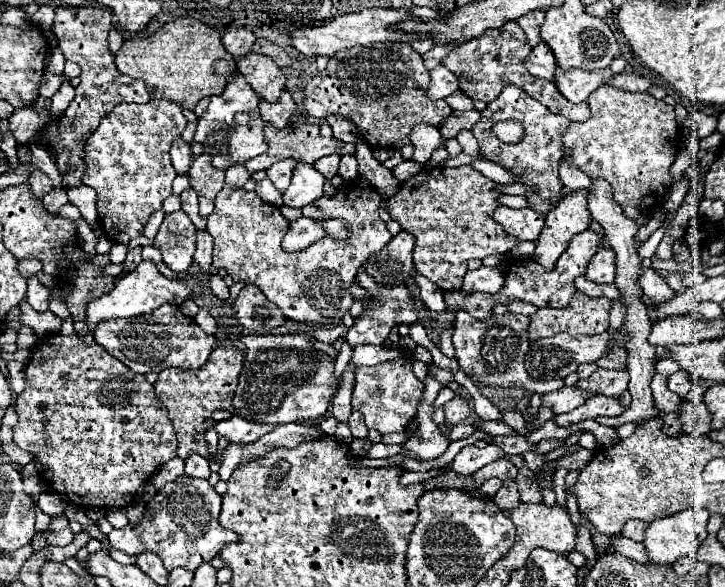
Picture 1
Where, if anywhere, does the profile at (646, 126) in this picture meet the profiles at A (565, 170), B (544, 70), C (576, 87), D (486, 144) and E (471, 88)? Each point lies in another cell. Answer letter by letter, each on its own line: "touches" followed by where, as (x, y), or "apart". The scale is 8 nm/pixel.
A: touches (578, 167)
B: apart
C: touches (593, 91)
D: touches (562, 140)
E: touches (585, 119)

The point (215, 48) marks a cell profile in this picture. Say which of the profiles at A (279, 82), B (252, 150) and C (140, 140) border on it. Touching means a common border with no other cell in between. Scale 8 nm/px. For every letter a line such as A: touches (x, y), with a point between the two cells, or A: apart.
A: touches (236, 66)
B: touches (224, 86)
C: touches (169, 100)

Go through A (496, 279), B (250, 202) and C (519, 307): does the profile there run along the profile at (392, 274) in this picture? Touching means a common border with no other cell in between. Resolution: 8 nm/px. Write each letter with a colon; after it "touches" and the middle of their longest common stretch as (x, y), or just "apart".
A: apart
B: touches (379, 249)
C: apart

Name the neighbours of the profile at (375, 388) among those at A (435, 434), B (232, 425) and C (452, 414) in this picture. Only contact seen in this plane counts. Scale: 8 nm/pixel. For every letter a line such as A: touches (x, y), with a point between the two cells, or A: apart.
A: touches (421, 399)
B: apart
C: apart

